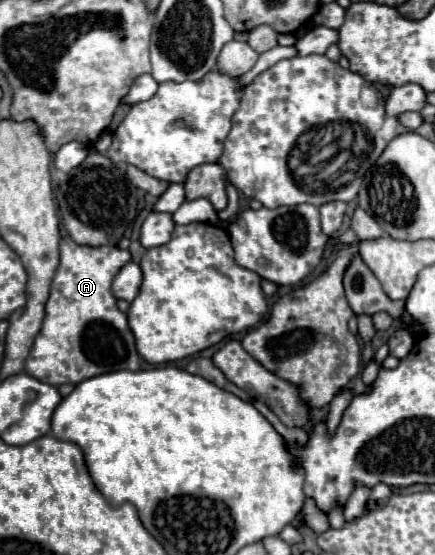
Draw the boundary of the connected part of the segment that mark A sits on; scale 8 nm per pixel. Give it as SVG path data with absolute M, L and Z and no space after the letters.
M70 237L60 241L60 267L52 281L52 291L46 303L46 317L44 317L42 329L36 335L36 341L26 359L24 371L28 375L56 387L64 383L76 385L84 379L90 379L94 375L108 373L108 371L118 371L118 369L138 371L140 369L140 357L134 345L134 335L128 327L126 315L118 309L116 297L112 293L112 279L120 271L120 267L126 265L128 261L130 261L130 253L118 247L78 245Z

